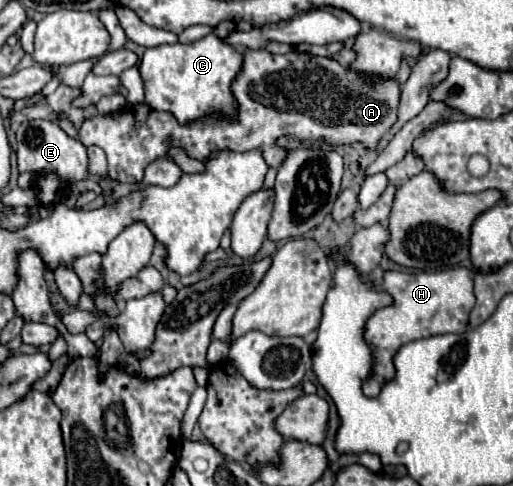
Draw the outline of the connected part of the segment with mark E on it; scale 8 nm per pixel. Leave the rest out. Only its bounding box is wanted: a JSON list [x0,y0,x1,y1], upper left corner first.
[17,121,91,183]

